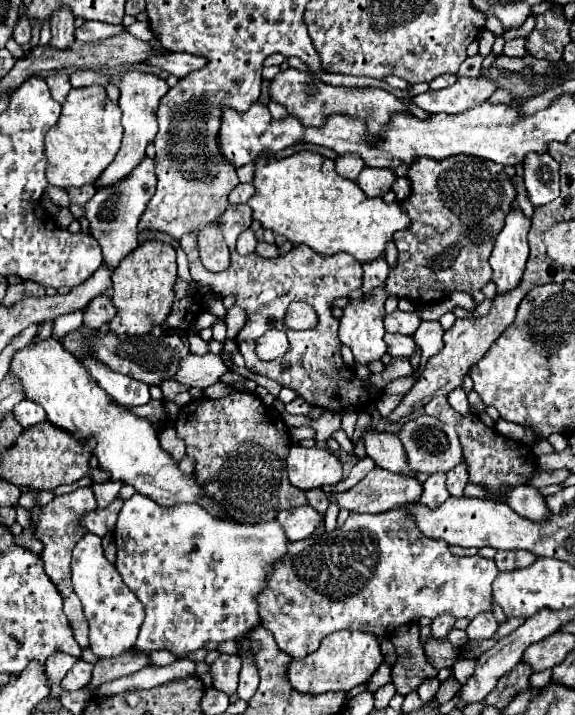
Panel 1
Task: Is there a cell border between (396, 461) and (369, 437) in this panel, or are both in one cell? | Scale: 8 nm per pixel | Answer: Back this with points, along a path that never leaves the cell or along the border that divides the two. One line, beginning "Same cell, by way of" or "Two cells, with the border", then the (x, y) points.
Same cell, by way of (384, 455)

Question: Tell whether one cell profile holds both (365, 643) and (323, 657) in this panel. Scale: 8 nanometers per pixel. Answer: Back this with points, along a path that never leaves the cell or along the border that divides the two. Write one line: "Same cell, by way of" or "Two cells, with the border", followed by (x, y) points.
Same cell, by way of (344, 658)

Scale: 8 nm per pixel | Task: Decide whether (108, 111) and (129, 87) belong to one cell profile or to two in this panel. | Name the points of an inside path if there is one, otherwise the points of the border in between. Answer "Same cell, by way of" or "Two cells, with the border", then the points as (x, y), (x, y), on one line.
Two cells, with the border (94, 185), (102, 175), (102, 172), (112, 163), (121, 146), (123, 138), (122, 111), (118, 104)

